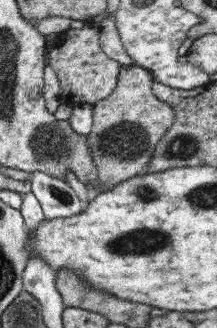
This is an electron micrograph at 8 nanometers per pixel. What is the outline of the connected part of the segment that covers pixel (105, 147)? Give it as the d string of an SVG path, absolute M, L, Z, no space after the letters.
M136 63L123 65L112 93L92 103L93 124L85 146L96 168L95 192L114 189L120 183L148 172L156 145L174 125L176 110L152 92L154 82L150 70Z

